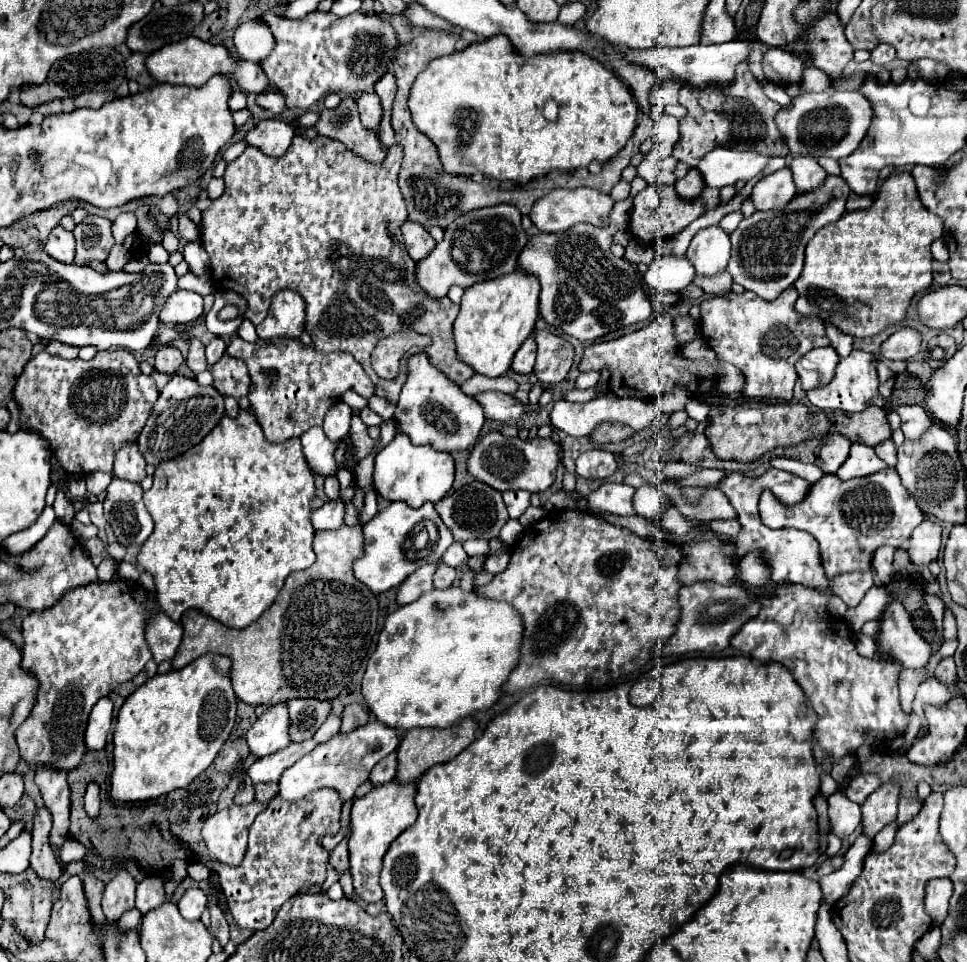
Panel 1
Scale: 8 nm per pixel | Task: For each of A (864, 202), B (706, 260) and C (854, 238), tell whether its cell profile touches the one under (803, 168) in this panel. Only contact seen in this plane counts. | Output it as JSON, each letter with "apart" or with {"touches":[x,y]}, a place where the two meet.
{"A":"apart","B":"apart","C":"apart"}

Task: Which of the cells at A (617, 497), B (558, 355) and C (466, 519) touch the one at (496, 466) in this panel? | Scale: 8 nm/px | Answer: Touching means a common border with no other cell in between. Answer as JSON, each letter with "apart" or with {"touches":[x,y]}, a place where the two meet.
{"A":"apart","B":"apart","C":{"touches":[489,485]}}

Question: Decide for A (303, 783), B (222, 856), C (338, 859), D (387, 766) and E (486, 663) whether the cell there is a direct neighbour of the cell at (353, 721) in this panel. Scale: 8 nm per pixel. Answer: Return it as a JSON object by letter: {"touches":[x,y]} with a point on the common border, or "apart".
{"A":{"touches":[355,729]},"B":"apart","C":"apart","D":"apart","E":{"touches":[367,708]}}

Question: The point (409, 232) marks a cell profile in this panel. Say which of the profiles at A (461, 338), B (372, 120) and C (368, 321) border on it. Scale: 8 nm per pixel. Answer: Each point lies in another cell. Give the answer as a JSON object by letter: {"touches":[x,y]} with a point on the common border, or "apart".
{"A":"apart","B":"apart","C":{"touches":[404,242]}}

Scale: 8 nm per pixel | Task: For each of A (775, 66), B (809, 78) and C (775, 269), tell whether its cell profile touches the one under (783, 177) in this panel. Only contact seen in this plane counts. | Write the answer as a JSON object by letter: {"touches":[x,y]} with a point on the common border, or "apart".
{"A":"apart","B":"apart","C":{"touches":[780,208]}}

